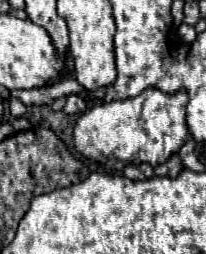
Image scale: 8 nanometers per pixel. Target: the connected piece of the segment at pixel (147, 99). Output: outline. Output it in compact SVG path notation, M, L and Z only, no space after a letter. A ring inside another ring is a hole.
M145 89L137 97L93 105L73 127L73 145L79 155L95 161L109 171L121 171L123 165L149 163L153 167L165 163L189 139L185 123L187 93L167 95L159 89Z

